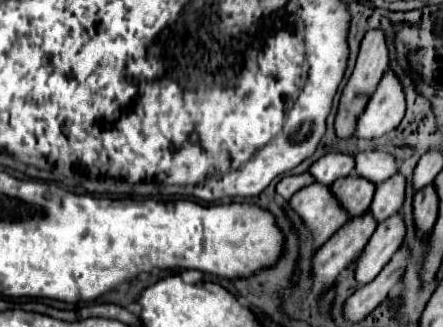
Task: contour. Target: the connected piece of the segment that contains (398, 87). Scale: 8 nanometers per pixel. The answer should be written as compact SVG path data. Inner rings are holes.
M387 69L377 85L377 91L371 95L369 105L359 117L355 135L363 139L381 137L393 131L405 115L405 93L399 77Z

